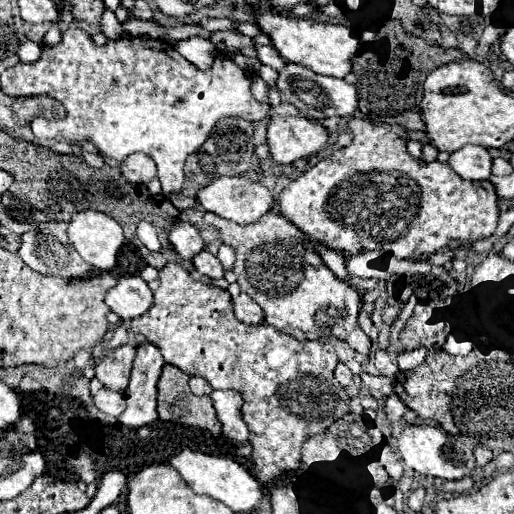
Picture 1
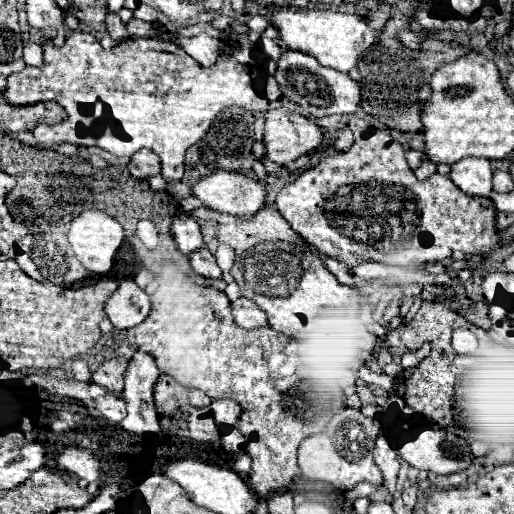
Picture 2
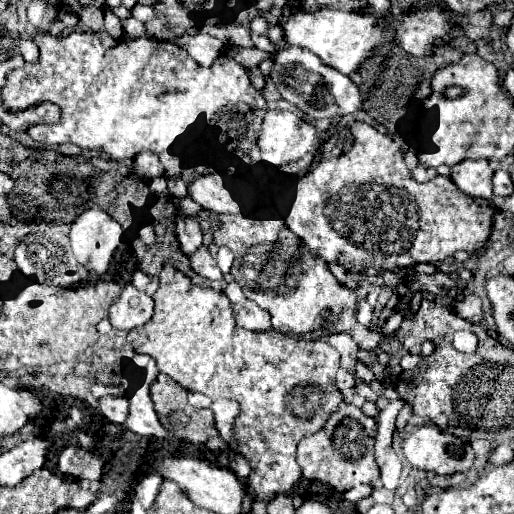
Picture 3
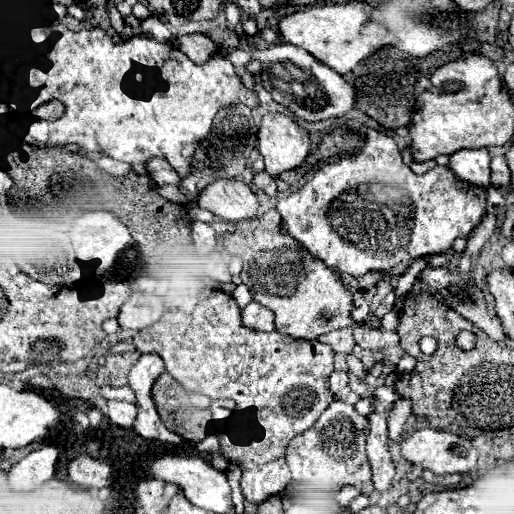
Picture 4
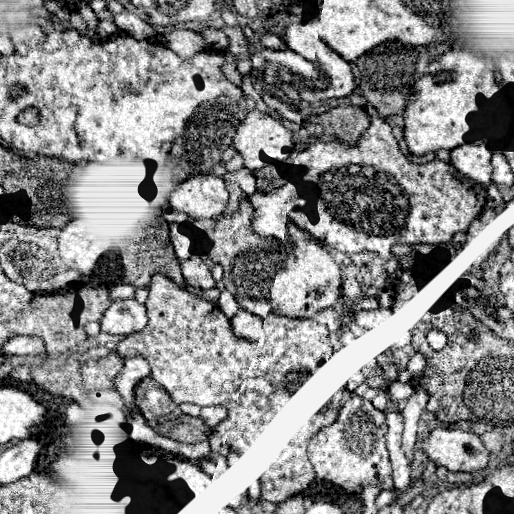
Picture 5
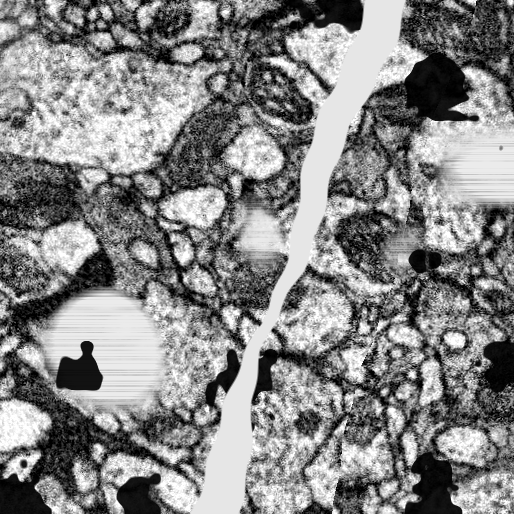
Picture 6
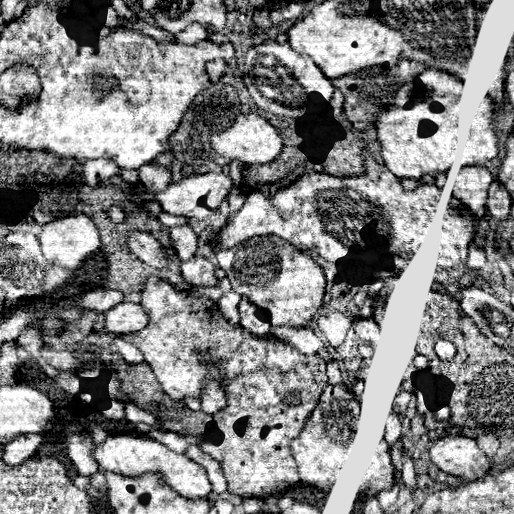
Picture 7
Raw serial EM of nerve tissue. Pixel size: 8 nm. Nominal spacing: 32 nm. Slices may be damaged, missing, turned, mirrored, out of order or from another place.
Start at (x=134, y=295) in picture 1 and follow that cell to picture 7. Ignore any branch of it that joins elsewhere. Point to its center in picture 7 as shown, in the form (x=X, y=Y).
(x=128, y=317)

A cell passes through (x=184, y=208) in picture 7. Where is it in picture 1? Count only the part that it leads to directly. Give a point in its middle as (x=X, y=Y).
(x=238, y=199)

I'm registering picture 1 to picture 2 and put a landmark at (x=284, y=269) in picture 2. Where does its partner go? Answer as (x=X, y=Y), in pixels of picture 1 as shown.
(x=285, y=268)

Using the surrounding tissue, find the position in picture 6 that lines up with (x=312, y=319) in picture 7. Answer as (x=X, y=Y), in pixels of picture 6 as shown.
(x=333, y=348)

